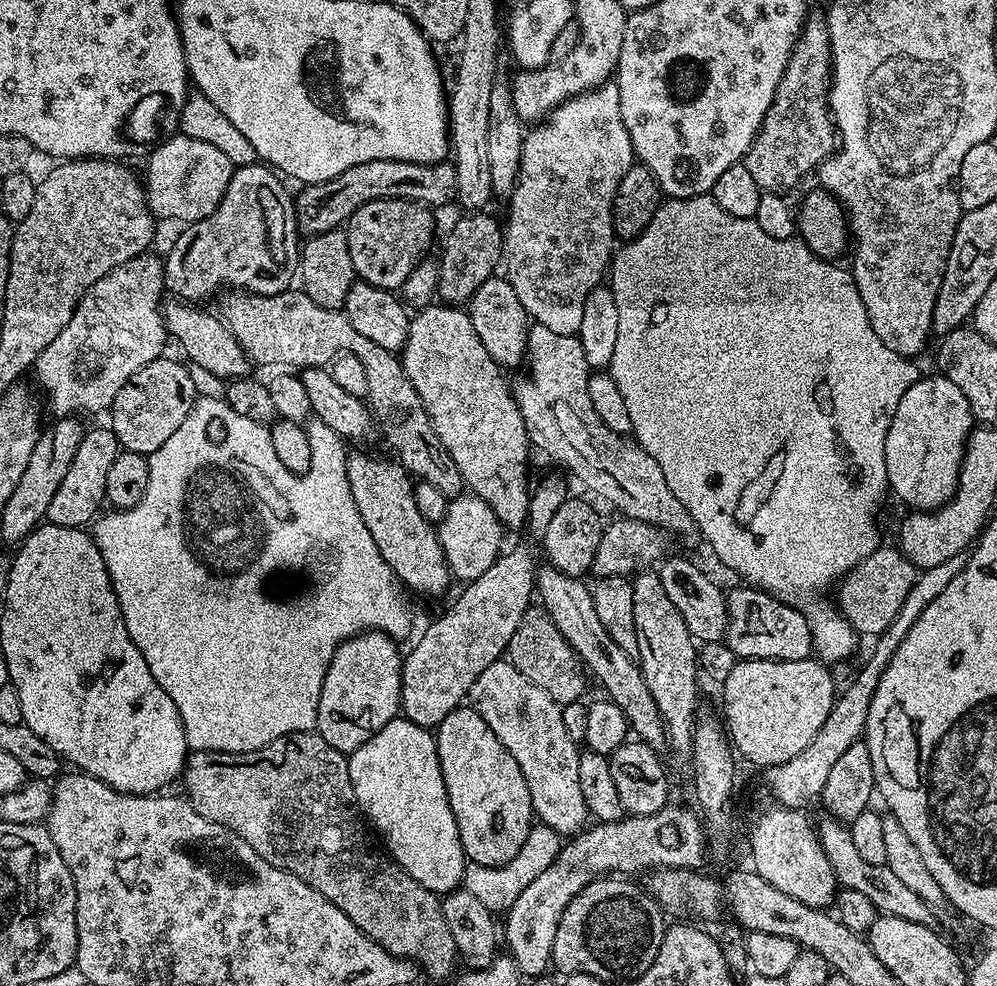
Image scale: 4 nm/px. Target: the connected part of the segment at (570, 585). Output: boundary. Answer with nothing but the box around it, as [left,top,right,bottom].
[535,566,666,753]

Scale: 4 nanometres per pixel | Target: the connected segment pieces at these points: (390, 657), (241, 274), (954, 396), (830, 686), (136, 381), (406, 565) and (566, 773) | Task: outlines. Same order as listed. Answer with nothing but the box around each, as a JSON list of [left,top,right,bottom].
[[315,632,402,754],[163,162,302,302],[886,374,974,512],[722,658,838,770],[110,358,198,454],[346,450,450,596],[470,658,590,838]]

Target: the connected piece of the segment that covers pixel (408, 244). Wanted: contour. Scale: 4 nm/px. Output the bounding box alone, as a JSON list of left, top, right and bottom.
[346,200,432,290]

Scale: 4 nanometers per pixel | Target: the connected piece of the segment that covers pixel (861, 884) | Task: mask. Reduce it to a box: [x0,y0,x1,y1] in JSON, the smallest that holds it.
[818,818,934,925]

